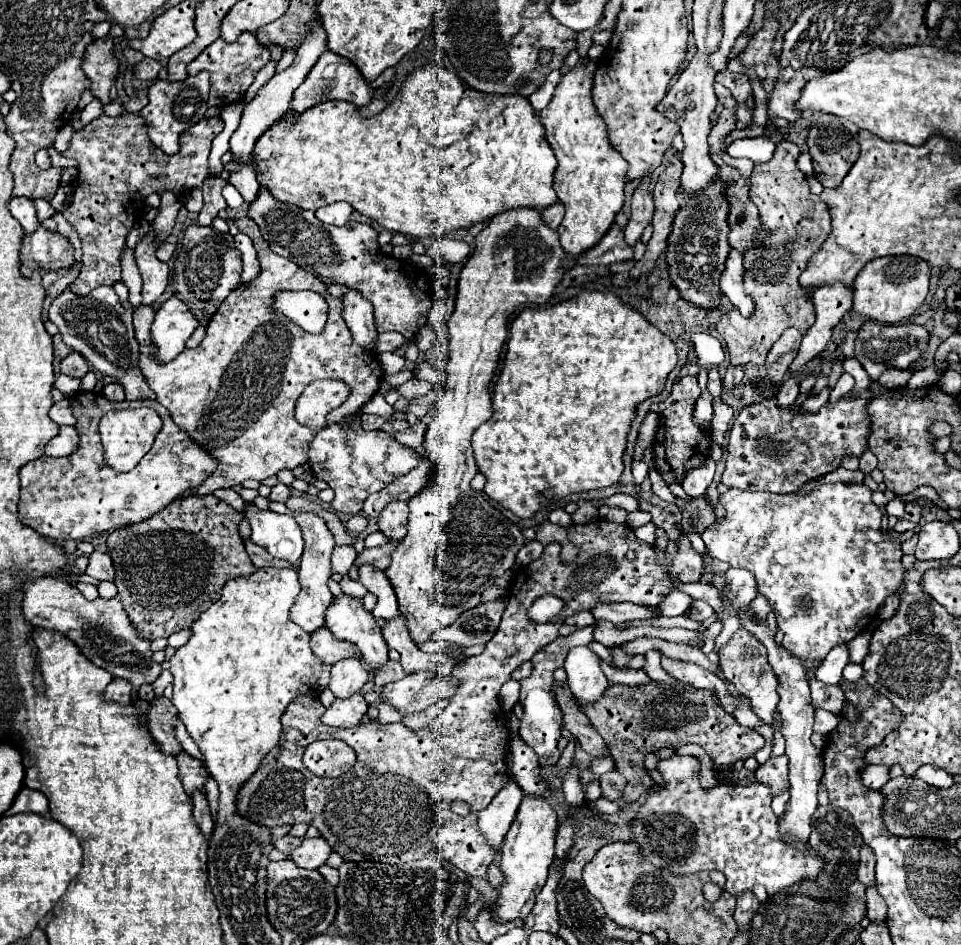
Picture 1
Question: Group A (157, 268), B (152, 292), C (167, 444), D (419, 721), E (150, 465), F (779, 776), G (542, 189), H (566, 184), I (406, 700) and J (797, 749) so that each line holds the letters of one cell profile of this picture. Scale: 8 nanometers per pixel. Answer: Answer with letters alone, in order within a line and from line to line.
A B
C E
D
F
G
H
I
J

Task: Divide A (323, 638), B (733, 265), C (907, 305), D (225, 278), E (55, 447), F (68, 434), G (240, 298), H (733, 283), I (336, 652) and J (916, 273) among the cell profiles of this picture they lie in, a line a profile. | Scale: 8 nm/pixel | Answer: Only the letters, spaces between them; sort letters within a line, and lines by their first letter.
A I
B H
C J
D
E F
G

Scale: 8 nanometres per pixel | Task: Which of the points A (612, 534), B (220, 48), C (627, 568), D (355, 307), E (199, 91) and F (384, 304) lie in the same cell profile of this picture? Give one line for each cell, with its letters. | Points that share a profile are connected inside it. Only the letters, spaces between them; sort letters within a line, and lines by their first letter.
A C
B
D
E
F

